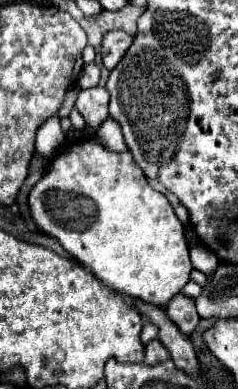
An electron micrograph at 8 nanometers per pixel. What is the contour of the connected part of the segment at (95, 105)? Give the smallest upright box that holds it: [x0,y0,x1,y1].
[75,87,109,131]

